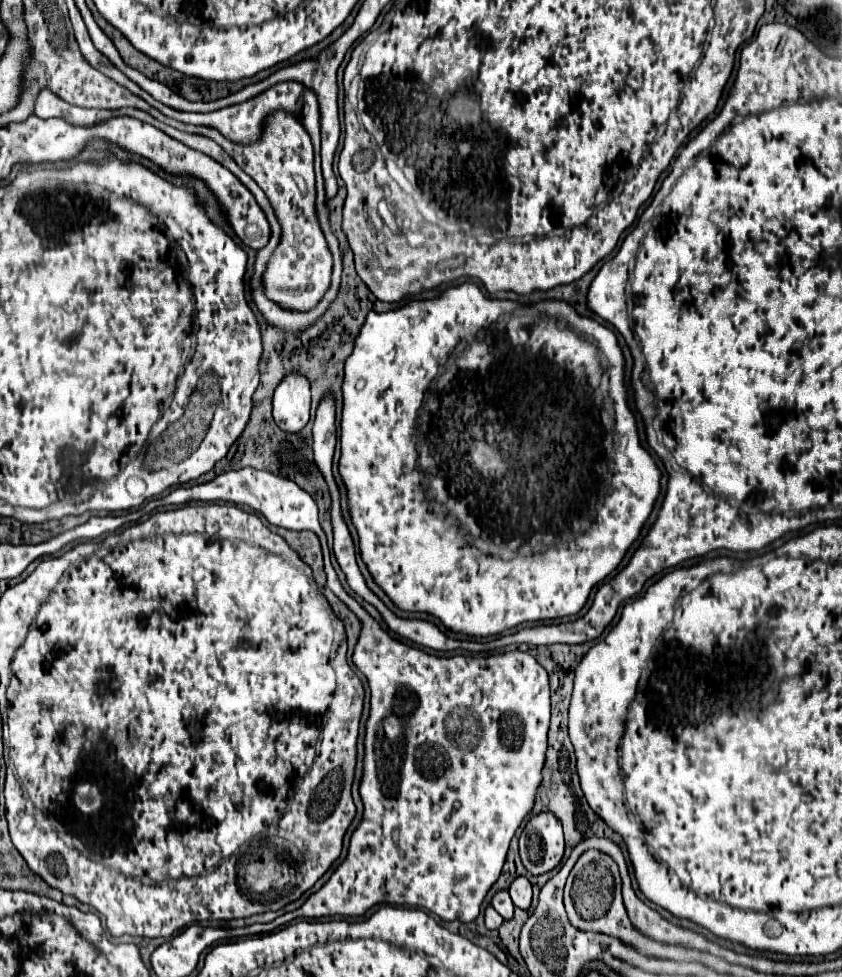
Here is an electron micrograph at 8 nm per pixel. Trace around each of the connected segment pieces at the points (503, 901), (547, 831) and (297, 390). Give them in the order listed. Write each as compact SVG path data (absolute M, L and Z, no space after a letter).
M506 890L498 892L494 898L492 898L492 906L494 910L504 918L504 920L510 920L514 916L514 904L510 900L510 894Z
M550 812L534 816L520 836L520 858L532 876L554 870L564 856L562 824Z
M286 376L274 392L274 420L284 432L300 432L310 420L310 384L304 376Z

